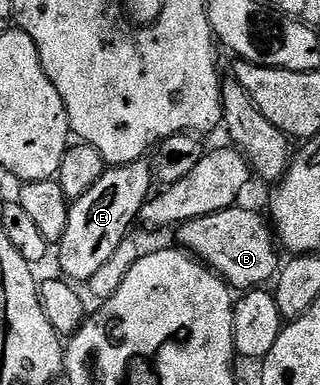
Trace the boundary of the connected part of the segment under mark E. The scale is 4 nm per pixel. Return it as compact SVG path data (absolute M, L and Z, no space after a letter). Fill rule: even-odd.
M147 160L107 168L84 195L71 202L68 224L56 245L59 272L73 282L89 282L114 254L121 241L127 238L128 229L132 221L139 218L142 207L151 196L152 187L153 168Z

